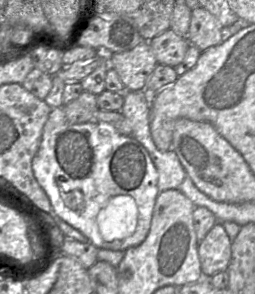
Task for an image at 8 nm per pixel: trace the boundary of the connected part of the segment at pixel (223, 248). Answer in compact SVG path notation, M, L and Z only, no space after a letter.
M217 222L198 245L203 278L226 271L231 260L232 241L221 223Z

